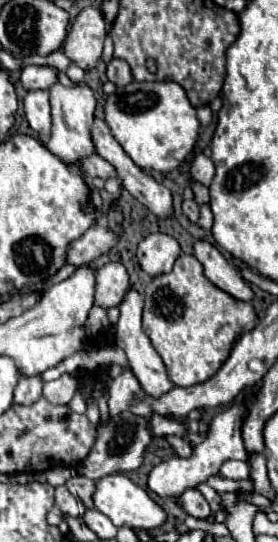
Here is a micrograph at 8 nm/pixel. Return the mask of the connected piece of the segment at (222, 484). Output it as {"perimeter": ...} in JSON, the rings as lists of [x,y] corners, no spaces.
{"perimeter":[[[213,476],[213,478],[209,478],[207,484],[209,484],[211,488],[215,488],[219,494],[225,494],[225,492],[239,492],[239,490],[255,492],[251,480],[227,480],[227,478],[221,478],[221,476]]]}

